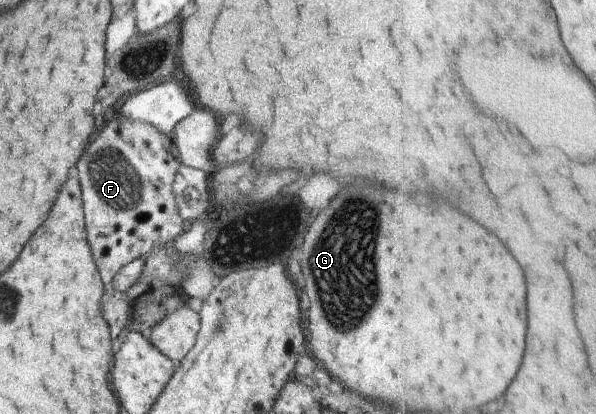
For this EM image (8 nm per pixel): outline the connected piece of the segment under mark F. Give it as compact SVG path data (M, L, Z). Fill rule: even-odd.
M113 116L110 118L104 126L99 130L98 135L94 137L94 139L89 140L84 146L84 152L82 152L82 156L80 156L80 160L78 160L78 164L76 164L77 172L77 181L79 184L79 189L81 190L81 201L83 206L83 219L85 222L85 239L87 240L88 246L91 250L91 255L94 261L94 264L97 266L97 271L99 272L103 290L107 290L111 293L111 299L104 304L104 320L108 325L108 328L112 334L115 334L125 328L125 318L128 316L129 306L126 306L126 297L124 291L117 291L112 286L112 279L114 275L129 262L132 262L134 259L138 257L146 257L148 254L155 249L160 248L160 246L165 246L167 244L170 245L173 238L178 236L182 232L182 221L183 219L179 215L177 210L177 204L175 201L174 193L171 189L171 184L174 178L174 175L177 173L178 167L181 165L181 160L178 156L178 151L176 145L174 144L173 137L171 133L160 132L155 129L155 126L148 124L147 122L140 121L131 121L122 119L118 116Z

